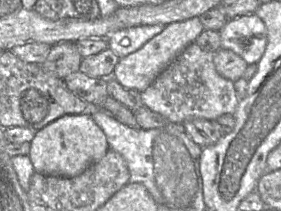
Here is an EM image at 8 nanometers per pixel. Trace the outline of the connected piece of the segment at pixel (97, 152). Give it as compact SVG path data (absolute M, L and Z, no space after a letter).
M88 111L82 114L64 115L56 119L37 131L30 144L28 156L35 172L67 178L83 173L91 164L102 159L109 149L104 132Z

